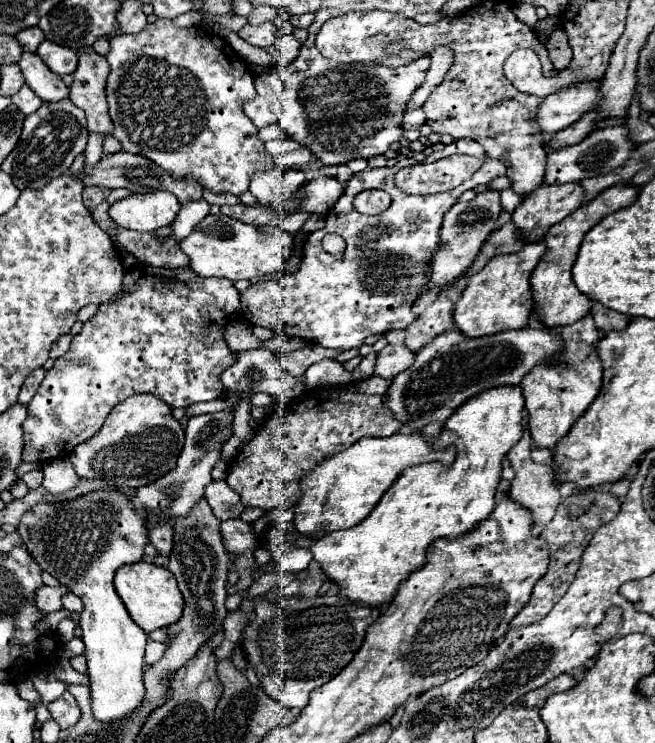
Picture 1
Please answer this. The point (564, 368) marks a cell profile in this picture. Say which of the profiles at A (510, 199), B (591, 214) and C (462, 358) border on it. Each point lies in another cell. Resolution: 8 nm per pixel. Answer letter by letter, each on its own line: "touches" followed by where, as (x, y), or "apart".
A: apart
B: touches (570, 324)
C: touches (549, 360)

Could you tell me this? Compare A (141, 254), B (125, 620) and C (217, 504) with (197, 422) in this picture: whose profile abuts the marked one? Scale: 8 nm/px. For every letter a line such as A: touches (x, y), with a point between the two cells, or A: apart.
A: apart
B: touches (132, 505)
C: touches (206, 487)

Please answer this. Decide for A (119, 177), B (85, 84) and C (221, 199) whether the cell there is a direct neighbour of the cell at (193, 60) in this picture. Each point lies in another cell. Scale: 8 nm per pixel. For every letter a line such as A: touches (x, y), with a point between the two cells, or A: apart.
A: touches (163, 168)
B: touches (106, 96)
C: touches (220, 192)

